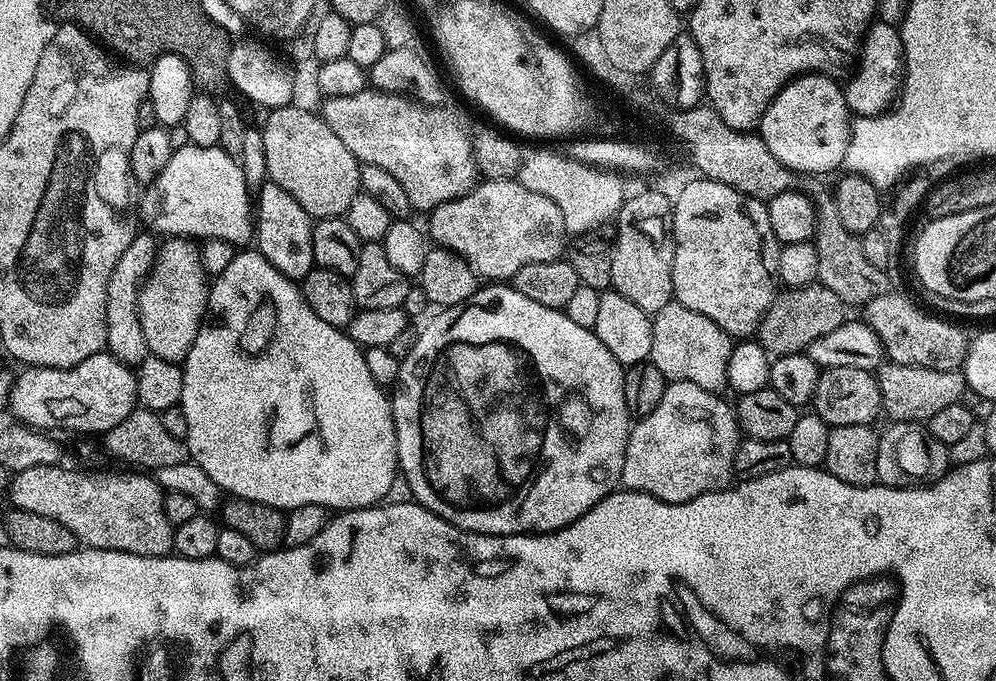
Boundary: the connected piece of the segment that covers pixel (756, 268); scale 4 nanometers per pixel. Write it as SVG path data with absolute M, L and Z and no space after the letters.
M689 179L680 188L672 205L672 237L676 243L672 267L675 303L706 314L710 322L733 338L751 337L778 295L778 254L782 245L770 228L768 205L717 180L695 179Z

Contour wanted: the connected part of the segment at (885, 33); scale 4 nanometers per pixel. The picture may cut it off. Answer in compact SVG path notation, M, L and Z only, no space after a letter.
M876 18L865 27L854 71L848 78L848 84L845 83L843 89L849 113L856 116L878 116L888 111L897 99L904 78L904 47L897 25Z

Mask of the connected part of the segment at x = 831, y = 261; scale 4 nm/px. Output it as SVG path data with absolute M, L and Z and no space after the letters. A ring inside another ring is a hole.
M816 188L810 192L810 199L815 205L816 213L814 243L818 250L819 283L834 290L834 294L838 294L838 298L842 298L848 306L863 306L886 294L890 290L887 276L889 273L878 266L870 266L866 254L862 254L860 236L842 226L833 193L829 189L827 192L824 188Z

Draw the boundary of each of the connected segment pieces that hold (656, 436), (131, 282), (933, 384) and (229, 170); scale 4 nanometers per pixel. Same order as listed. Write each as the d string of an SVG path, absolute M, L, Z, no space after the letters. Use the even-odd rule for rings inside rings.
M673 380L662 394L658 406L650 414L639 417L631 425L626 446L626 458L622 462L621 485L630 492L645 492L662 502L681 504L690 502L702 494L718 492L733 483L734 454L740 445L742 433L736 422L736 414L731 403L724 401L723 395L702 390L694 382Z
M137 231L130 246L122 250L122 258L118 258L106 286L106 348L114 359L129 366L141 364L150 355L146 346L146 333L142 330L140 290L156 265L158 240L151 231L143 231Z
M881 363L874 375L882 394L882 412L892 422L926 422L945 406L958 404L965 388L963 371L934 370L917 364Z
M187 144L181 148L173 151L170 162L166 162L166 170L162 170L162 174L158 174L158 178L150 185L147 185L146 191L148 192L144 196L144 220L149 229L153 233L161 234L168 238L199 238L201 241L209 240L210 238L222 238L222 242L230 242L237 246L244 246L244 244L253 239L254 236L254 200L248 197L248 180L244 177L244 172L240 169L241 161L237 157L226 154L219 148L203 148L202 146L194 146L193 144Z

